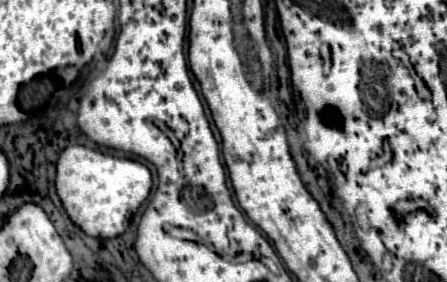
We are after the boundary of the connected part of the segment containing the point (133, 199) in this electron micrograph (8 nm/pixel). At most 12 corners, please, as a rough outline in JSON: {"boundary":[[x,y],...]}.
{"boundary":[[64,148],[56,192],[74,224],[120,236],[148,198],[138,160]]}

